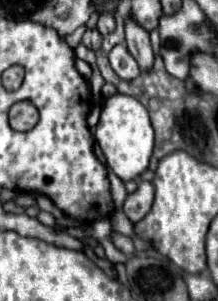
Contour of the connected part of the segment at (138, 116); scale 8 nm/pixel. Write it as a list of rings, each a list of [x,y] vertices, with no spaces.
[[[115,94],[105,100],[99,124],[95,128],[95,140],[107,160],[109,170],[113,170],[123,182],[137,180],[147,168],[153,154],[153,126],[147,108],[133,96]]]

